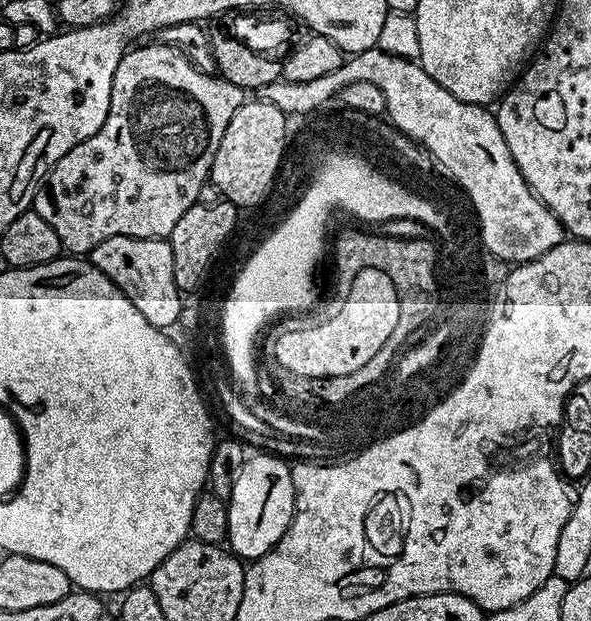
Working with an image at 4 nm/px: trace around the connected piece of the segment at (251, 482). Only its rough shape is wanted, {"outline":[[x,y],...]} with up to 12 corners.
{"outline":[[245,458],[228,504],[227,546],[261,559],[296,512],[292,467]]}

